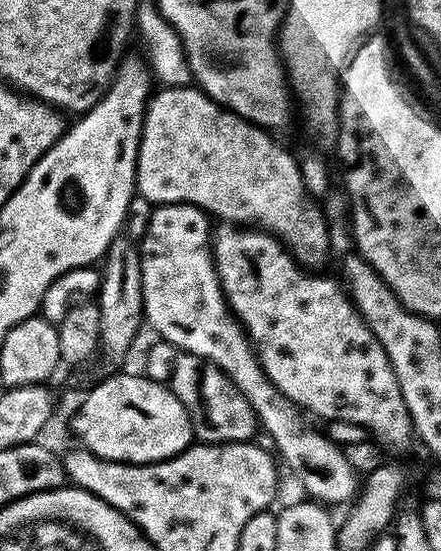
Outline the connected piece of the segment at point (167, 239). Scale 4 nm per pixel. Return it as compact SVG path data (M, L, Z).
M181 202L175 206L155 205L150 214L150 223L146 226L146 235L140 241L142 255L142 313L148 326L156 331L159 339L171 342L190 354L200 356L206 362L211 362L220 368L240 388L244 400L252 404L254 414L258 418L259 427L274 441L273 449L277 457L290 465L292 473L298 477L298 482L307 490L311 499L322 504L330 502L346 502L357 495L360 489L360 475L352 464L345 458L343 447L337 446L332 439L327 438L321 429L313 430L304 417L303 411L280 388L268 380L254 347L241 322L230 312L226 304L226 297L214 267L214 247L212 245L212 222L205 210L198 210L196 206L189 206Z

